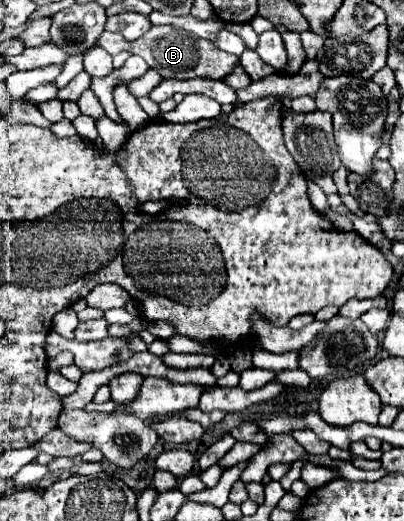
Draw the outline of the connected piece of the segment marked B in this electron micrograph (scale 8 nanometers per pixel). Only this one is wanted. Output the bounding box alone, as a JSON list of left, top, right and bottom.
[98,25,240,79]

